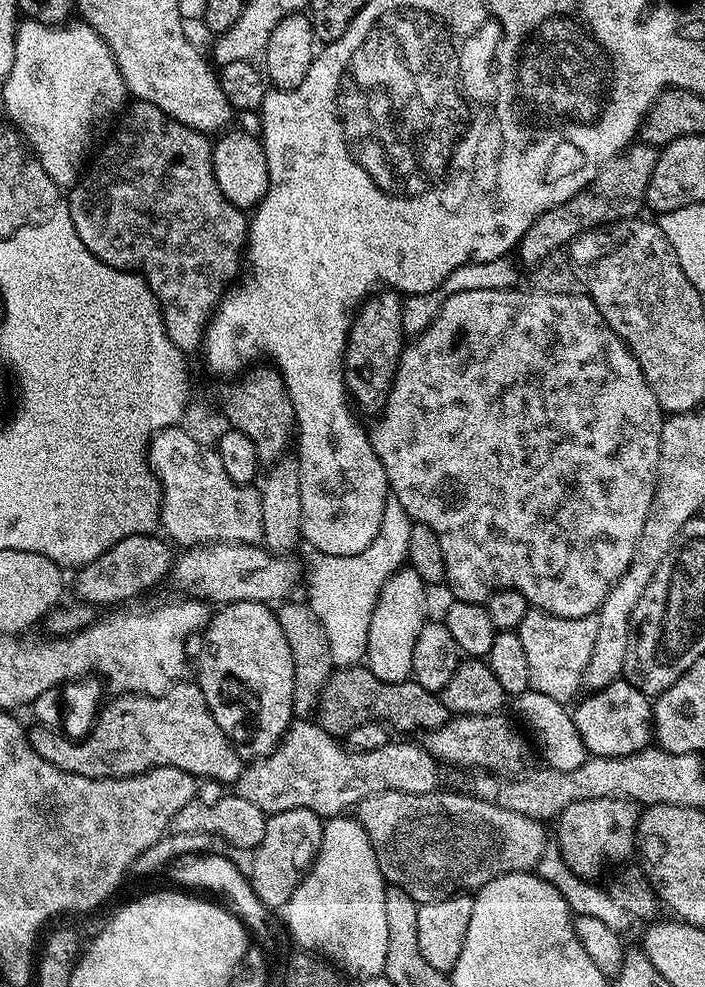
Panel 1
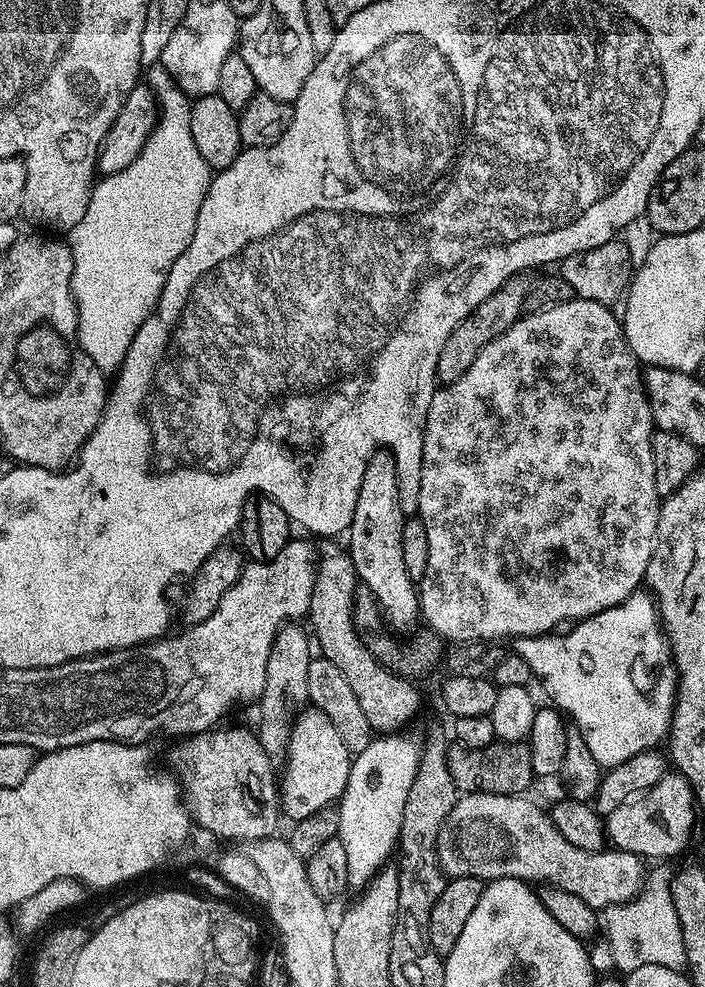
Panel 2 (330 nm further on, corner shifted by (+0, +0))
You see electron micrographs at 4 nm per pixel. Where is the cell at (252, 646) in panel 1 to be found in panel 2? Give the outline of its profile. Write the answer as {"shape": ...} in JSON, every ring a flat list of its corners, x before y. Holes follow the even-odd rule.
{"shape":[[311,706,299,713,292,727,286,767,278,784,280,811,289,821,300,821,318,813,323,808,333,807,346,790,350,778,350,766,354,756,346,742,342,742,338,729,322,714,322,710]]}

